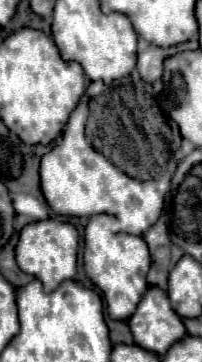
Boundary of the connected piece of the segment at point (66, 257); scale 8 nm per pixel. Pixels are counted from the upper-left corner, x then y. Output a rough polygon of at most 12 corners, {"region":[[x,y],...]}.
{"region":[[54,218],[26,224],[18,266],[46,292],[76,274],[78,230]]}

